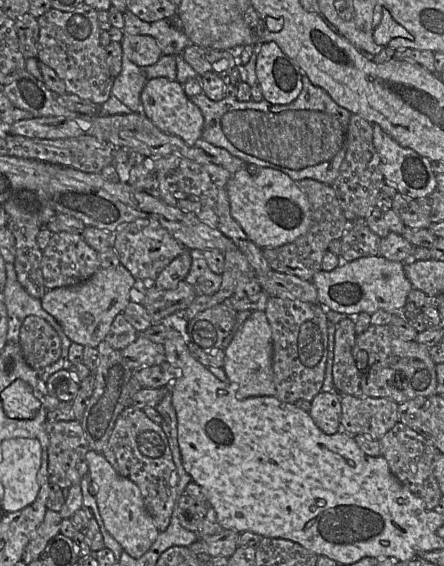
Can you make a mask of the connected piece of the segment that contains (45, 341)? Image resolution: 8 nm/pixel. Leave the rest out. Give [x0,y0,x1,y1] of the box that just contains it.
[19,316,61,376]

